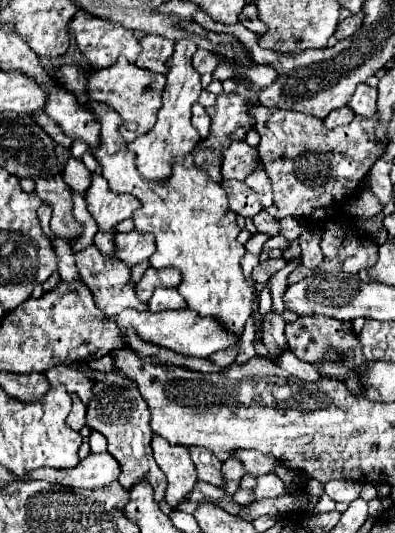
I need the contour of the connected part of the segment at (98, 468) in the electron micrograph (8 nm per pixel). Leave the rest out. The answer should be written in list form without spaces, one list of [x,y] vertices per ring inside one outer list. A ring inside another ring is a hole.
[[[90,453],[86,459],[82,459],[74,469],[50,469],[42,467],[38,471],[32,471],[24,479],[42,479],[48,483],[58,483],[66,487],[78,487],[78,489],[96,489],[102,485],[108,485],[118,479],[118,463],[108,453]]]

